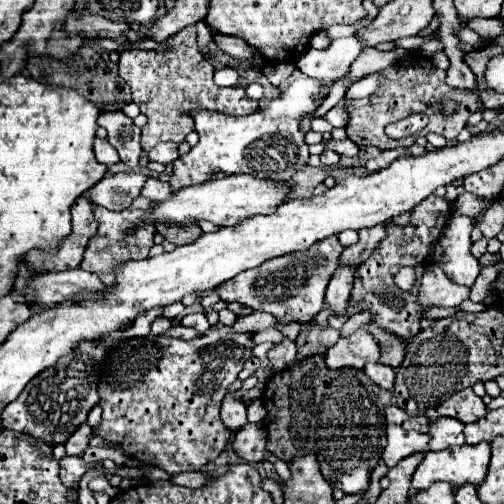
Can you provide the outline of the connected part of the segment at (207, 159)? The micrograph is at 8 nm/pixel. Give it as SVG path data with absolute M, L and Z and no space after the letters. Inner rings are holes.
M300 76L286 88L286 92L282 96L272 100L266 110L258 110L258 112L248 114L248 116L226 116L226 114L212 112L212 110L192 110L190 116L194 118L194 124L196 124L194 130L198 132L200 142L188 154L180 156L174 162L174 174L170 178L172 192L178 192L178 190L182 190L186 186L192 186L192 184L202 184L218 172L252 174L256 178L270 178L270 180L292 178L306 164L306 160L310 156L308 144L304 142L304 134L298 130L298 124L306 114L312 114L312 112L318 110L314 94L320 92L322 88L330 88L330 84L320 84L318 80L312 80L308 76Z

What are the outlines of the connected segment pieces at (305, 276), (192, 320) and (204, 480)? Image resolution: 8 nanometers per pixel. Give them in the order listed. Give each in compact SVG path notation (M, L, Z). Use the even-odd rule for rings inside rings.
M330 236L328 240L312 244L312 248L304 252L278 256L276 260L260 264L258 268L244 270L232 280L220 284L216 292L224 302L238 302L252 310L272 314L278 320L278 324L310 324L316 318L316 314L324 308L324 292L334 270L338 268L338 258L342 250L344 246L338 242L338 236Z
M198 312L198 314L190 314L190 316L186 316L184 320L182 320L182 326L190 326L190 328L196 328L196 330L208 330L208 320L206 320L206 316L202 314L202 312Z
M192 472L192 474L176 474L172 476L172 482L182 484L182 486L190 486L190 488L200 488L204 484L208 484L208 476L204 472Z

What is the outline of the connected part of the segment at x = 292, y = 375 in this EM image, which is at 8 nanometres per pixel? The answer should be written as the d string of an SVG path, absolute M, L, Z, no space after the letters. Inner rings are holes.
M312 356L300 366L292 366L288 372L284 372L284 380L268 380L262 392L262 402L268 412L262 426L268 432L268 450L272 454L284 462L314 454L320 462L322 476L334 488L342 490L344 494L358 494L368 488L370 474L378 466L386 446L384 408L392 404L390 392L376 388L376 384L372 384L364 372L356 372L354 368L332 372L324 364L324 358Z

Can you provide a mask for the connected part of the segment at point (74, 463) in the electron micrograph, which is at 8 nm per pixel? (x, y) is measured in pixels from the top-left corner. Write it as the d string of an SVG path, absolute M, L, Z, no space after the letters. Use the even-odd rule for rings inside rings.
M66 456L62 458L60 462L60 480L66 488L70 488L68 492L68 500L76 500L78 498L78 484L82 480L82 476L86 474L86 470L94 468L94 464L86 464L82 458L72 458L72 456Z

